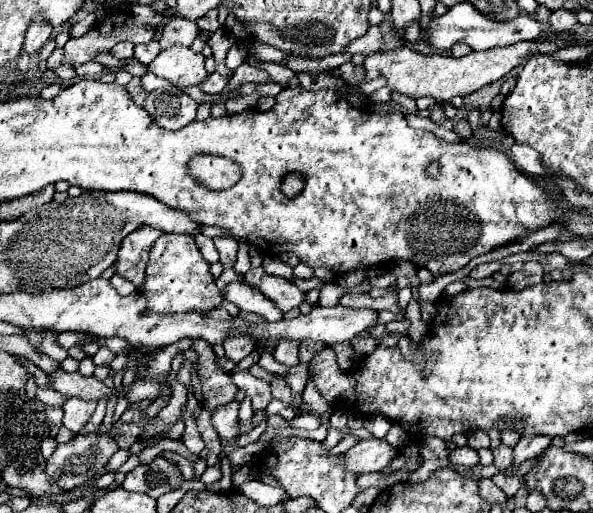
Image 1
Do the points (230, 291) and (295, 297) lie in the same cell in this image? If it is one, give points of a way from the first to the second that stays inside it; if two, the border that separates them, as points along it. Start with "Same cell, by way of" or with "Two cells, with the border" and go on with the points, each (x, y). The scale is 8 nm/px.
Two cells, with the border (242, 279), (248, 285), (259, 289), (261, 294), (264, 294), (268, 299), (276, 303), (278, 309), (283, 314)

